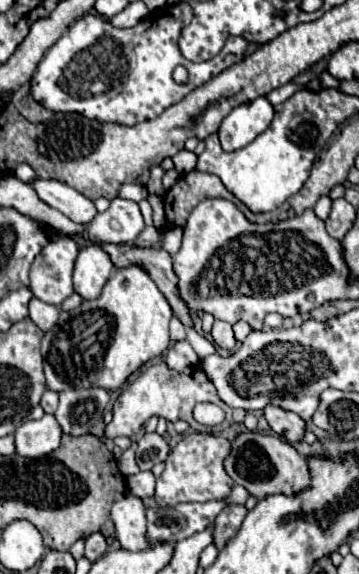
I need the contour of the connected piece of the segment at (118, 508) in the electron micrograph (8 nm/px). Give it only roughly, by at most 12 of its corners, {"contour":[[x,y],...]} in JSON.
{"contour":[[127,494],[111,508],[121,548],[137,552],[145,538],[145,506]]}

